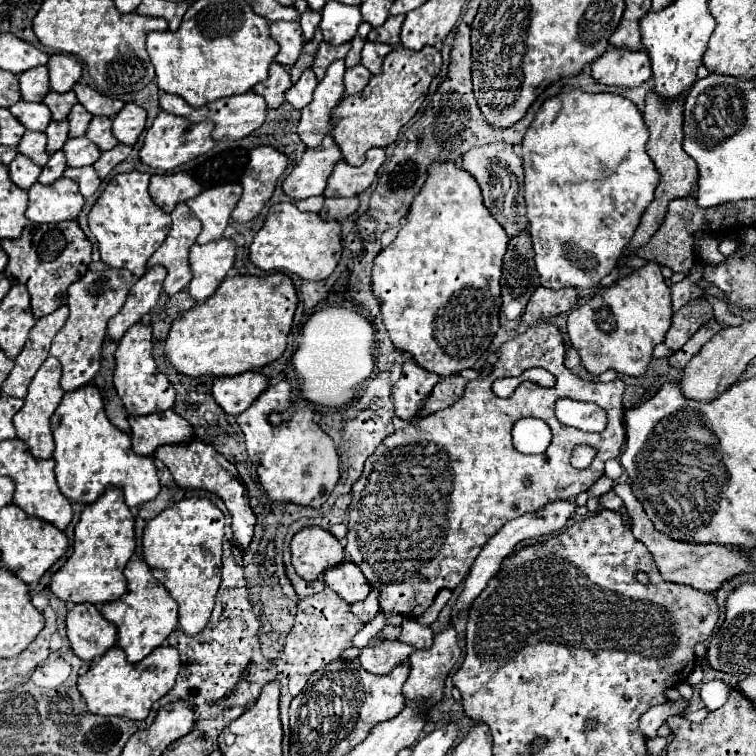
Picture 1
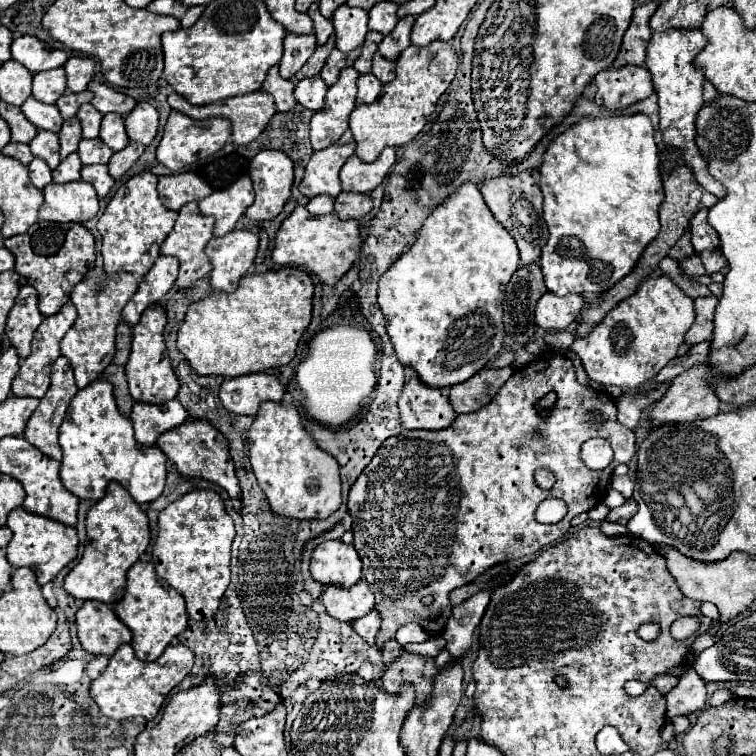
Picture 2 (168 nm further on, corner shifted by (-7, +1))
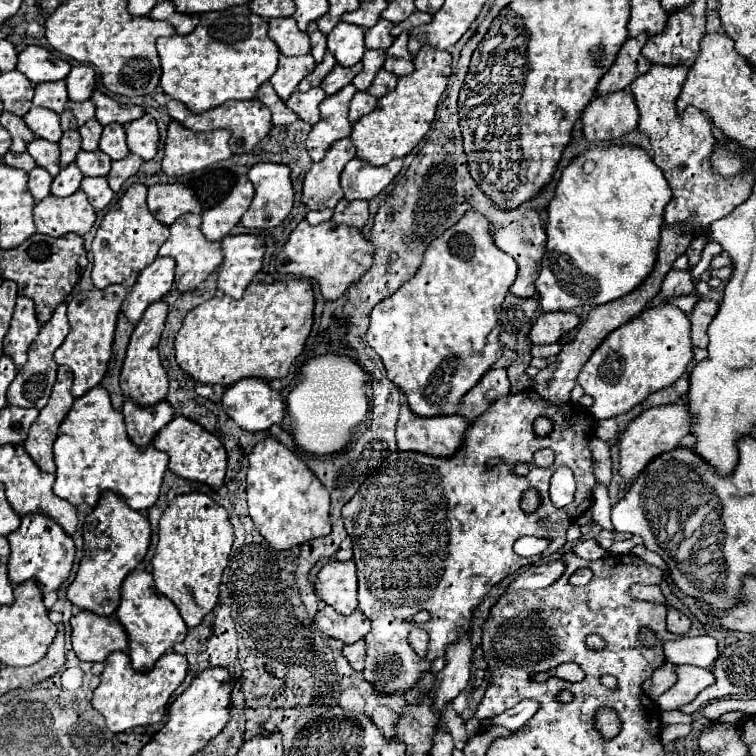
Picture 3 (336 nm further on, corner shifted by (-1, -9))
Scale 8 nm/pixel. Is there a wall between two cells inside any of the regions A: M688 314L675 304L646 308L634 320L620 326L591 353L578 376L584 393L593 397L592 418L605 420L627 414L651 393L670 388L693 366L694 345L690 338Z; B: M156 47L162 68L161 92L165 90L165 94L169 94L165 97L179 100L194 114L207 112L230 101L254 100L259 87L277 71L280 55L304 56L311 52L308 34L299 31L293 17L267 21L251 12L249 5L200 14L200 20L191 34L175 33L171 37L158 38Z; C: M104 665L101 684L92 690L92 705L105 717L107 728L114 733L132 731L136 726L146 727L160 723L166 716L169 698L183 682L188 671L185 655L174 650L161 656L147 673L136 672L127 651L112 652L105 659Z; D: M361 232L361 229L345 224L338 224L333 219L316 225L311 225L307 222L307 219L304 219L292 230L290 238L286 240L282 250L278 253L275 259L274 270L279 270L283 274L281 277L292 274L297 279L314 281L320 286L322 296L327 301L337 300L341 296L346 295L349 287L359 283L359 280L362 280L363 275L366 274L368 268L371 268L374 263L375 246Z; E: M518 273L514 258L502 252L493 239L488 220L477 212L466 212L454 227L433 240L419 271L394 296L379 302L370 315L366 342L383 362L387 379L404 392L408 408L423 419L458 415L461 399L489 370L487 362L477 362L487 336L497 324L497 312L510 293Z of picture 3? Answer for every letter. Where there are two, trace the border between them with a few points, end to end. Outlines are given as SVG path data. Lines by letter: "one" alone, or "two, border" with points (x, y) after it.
A: one
B: two, border (268, 21), (267, 34), (280, 54)
C: one
D: one
E: one

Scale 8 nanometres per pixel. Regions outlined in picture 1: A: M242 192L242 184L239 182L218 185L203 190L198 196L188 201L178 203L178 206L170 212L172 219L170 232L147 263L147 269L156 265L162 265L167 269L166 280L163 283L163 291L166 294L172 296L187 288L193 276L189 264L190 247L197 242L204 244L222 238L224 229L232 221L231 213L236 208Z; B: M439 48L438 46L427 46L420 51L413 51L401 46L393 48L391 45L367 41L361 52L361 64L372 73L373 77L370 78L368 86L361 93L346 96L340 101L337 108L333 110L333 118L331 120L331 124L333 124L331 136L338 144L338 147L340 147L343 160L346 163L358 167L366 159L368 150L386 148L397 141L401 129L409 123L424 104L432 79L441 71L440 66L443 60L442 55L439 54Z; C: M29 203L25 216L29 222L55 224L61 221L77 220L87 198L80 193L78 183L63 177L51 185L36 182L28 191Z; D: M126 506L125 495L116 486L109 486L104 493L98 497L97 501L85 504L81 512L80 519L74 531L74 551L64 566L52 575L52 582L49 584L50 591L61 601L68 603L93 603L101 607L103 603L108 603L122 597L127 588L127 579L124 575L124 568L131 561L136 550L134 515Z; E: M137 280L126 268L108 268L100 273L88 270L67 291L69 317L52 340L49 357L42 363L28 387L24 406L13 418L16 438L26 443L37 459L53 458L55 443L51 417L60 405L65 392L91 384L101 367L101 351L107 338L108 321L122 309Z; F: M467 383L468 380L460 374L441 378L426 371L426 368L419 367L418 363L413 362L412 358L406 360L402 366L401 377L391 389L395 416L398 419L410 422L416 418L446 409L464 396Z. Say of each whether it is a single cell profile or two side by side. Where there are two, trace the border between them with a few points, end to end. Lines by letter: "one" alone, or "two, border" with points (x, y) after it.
A: two, border (185, 202), (191, 212), (201, 222), (200, 231), (195, 238), (196, 242)
B: two, border (392, 47), (383, 58), (380, 72), (373, 76)
C: one
D: one
E: two, border (49, 356), (53, 356), (60, 363), (60, 385), (65, 391)
F: two, border (440, 377), (425, 399), (420, 412), (422, 416)

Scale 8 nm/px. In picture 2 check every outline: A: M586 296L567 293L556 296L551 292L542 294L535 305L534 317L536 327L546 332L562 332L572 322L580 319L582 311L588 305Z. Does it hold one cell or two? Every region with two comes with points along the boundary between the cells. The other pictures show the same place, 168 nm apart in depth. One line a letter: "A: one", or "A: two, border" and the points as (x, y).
A: one

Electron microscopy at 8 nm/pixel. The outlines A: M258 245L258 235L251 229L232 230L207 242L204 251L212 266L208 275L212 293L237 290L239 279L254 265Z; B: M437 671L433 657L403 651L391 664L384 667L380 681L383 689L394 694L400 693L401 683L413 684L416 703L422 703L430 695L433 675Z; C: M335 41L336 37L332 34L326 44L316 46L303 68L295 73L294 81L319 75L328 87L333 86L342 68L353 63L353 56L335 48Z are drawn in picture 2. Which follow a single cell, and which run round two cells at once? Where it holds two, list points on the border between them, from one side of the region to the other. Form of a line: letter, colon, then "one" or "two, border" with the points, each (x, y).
A: one
B: one
C: two, border (334, 47), (325, 59), (318, 74)

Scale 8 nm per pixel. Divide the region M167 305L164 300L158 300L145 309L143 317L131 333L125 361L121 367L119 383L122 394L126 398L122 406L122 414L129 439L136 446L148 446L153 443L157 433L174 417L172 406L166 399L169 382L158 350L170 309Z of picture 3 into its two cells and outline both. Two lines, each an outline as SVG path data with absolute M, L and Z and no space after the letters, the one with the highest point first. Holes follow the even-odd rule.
M164 300L150 304L143 314L139 323L135 325L131 333L129 345L126 350L125 361L123 361L119 383L124 398L134 400L139 406L153 406L157 402L166 399L169 382L167 374L163 368L159 342L165 328L169 306Z
M167 399L153 406L139 406L134 400L124 400L122 414L126 431L136 446L148 446L153 443L157 433L173 420L174 412Z

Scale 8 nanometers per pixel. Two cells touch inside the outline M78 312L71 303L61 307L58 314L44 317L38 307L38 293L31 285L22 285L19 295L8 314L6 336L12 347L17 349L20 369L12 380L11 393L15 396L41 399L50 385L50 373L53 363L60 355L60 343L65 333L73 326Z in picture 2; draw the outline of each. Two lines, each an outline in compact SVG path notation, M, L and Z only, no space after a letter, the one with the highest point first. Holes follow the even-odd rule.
M22 285L6 323L7 339L12 347L17 349L21 362L29 356L35 330L43 319L38 307L37 290L31 285Z
M69 301L61 307L58 314L44 317L41 325L35 330L29 356L27 356L25 361L20 363L19 372L17 372L15 378L12 380L12 394L36 399L41 399L41 397L45 395L50 385L51 367L53 367L53 363L55 363L55 360L57 360L57 357L60 355L61 339L65 336L65 333L69 331L69 328L73 326L77 315L78 312L75 306Z

